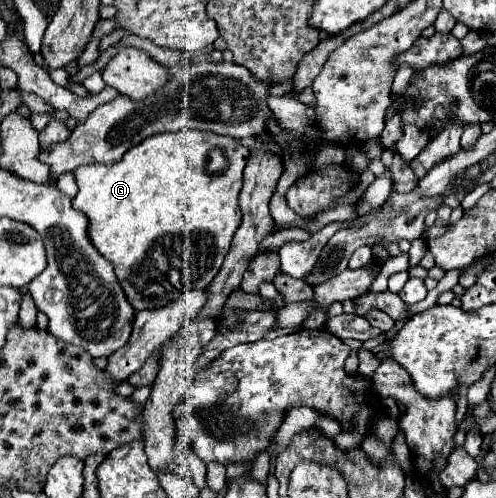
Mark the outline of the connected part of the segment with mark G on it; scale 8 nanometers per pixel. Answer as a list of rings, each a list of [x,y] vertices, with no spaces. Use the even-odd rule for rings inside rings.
[[[173,131],[143,139],[115,165],[77,167],[79,193],[73,207],[89,217],[89,237],[115,267],[115,275],[135,311],[157,309],[193,287],[207,287],[219,273],[231,239],[241,225],[239,191],[249,149],[241,141],[217,133]]]

